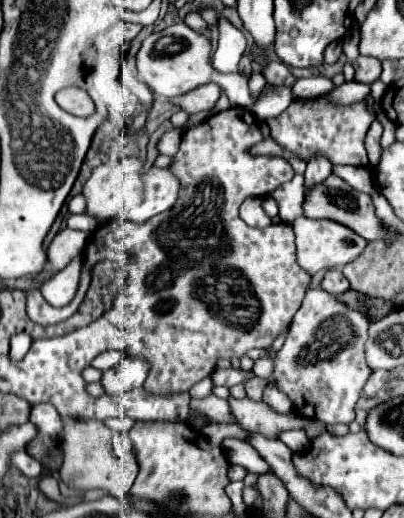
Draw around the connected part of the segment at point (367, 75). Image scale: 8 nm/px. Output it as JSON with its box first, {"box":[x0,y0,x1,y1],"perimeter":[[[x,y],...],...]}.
{"box":[353,57,381,85],"perimeter":[[[357,57],[353,61],[353,67],[355,67],[355,81],[359,83],[371,85],[381,77],[381,61],[373,57]]]}

